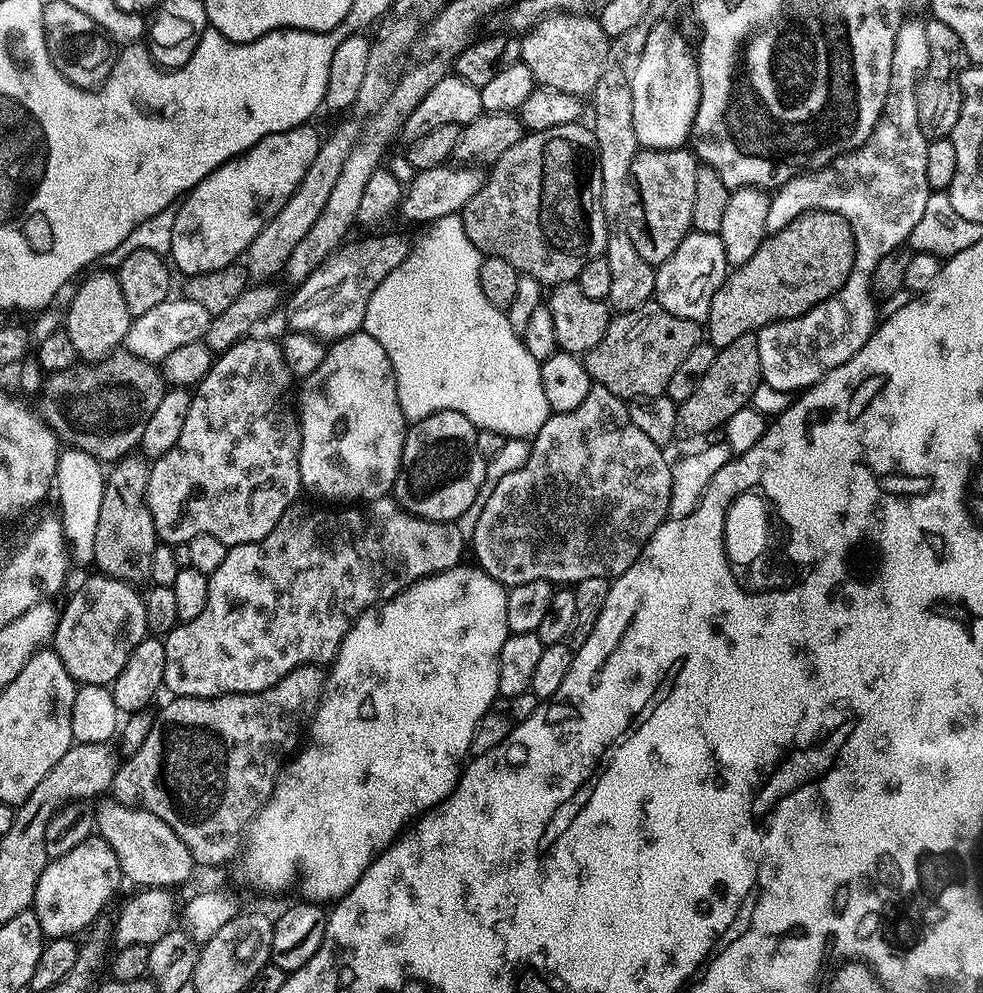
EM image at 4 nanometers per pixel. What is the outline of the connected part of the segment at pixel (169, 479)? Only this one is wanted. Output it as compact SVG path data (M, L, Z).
M245 338L238 341L234 346L230 346L226 351L219 353L212 361L212 369L206 374L206 378L201 384L196 385L194 395L188 413L186 423L182 425L182 435L178 442L166 454L162 454L149 467L148 470L148 489L144 501L148 504L150 518L154 518L154 530L157 537L166 544L187 544L194 534L214 534L214 538L219 538L221 542L228 545L249 544L258 542L274 530L278 518L291 504L297 503L299 492L302 492L300 483L300 418L297 405L294 403L294 377L286 366L284 355L279 343L272 340L252 340Z

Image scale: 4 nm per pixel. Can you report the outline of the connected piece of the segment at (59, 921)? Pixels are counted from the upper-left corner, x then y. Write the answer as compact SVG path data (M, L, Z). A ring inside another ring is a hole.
M98 834L88 836L86 842L78 842L78 846L70 850L70 854L49 859L47 866L42 870L42 878L38 878L38 886L32 899L32 908L45 937L75 937L76 932L90 927L99 918L100 911L111 902L112 895L119 890L120 884L122 885L122 877L118 866L118 854L114 854L114 850L110 850L110 846Z

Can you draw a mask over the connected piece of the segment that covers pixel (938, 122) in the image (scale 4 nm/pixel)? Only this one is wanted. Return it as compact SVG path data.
M929 19L926 39L930 46L930 62L916 84L918 126L922 126L922 134L927 140L943 140L951 133L954 122L958 122L960 103L964 97L960 93L960 74L966 67L966 57L958 34L954 34L946 22Z

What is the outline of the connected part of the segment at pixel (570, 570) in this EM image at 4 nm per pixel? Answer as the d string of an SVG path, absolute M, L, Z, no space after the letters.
M601 384L592 385L590 394L586 394L586 402L582 402L578 410L549 415L542 430L538 430L538 434L531 437L530 445L526 464L498 482L494 487L494 494L486 500L486 506L479 515L478 526L475 527L470 541L470 552L476 555L475 563L486 574L490 574L490 578L494 578L507 589L522 586L522 582L538 582L539 580L549 580L553 586L575 586L581 584L586 578L602 578L611 582L617 576L626 574L626 570L634 566L638 554L642 554L654 530L658 530L658 526L669 519L672 464L664 457L665 449L659 444L650 442L650 438L646 438L646 434L642 434L642 430L634 426L628 413L627 403L621 397L610 394L610 390L606 390L606 386Z

